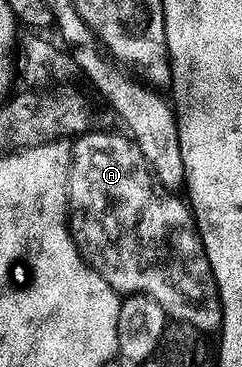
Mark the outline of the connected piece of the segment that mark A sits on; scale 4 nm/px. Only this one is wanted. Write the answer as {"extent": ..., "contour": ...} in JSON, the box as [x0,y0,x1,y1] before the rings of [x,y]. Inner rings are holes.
{"extent":[68,130,220,332],"contour":[[[89,130],[73,139],[70,144],[72,161],[68,164],[68,227],[72,229],[72,240],[76,248],[83,254],[84,260],[110,286],[115,292],[121,294],[139,294],[154,298],[158,306],[162,306],[165,317],[181,320],[184,324],[189,324],[192,328],[201,328],[208,332],[219,329],[220,326],[220,296],[216,292],[216,283],[212,277],[212,271],[208,265],[208,259],[204,253],[204,247],[200,241],[200,236],[196,233],[196,221],[192,218],[192,209],[188,207],[183,199],[176,197],[177,193],[173,189],[162,186],[158,178],[152,172],[152,167],[146,162],[142,150],[138,147],[135,140],[127,134],[119,136],[116,132],[104,132],[108,130]]]}

